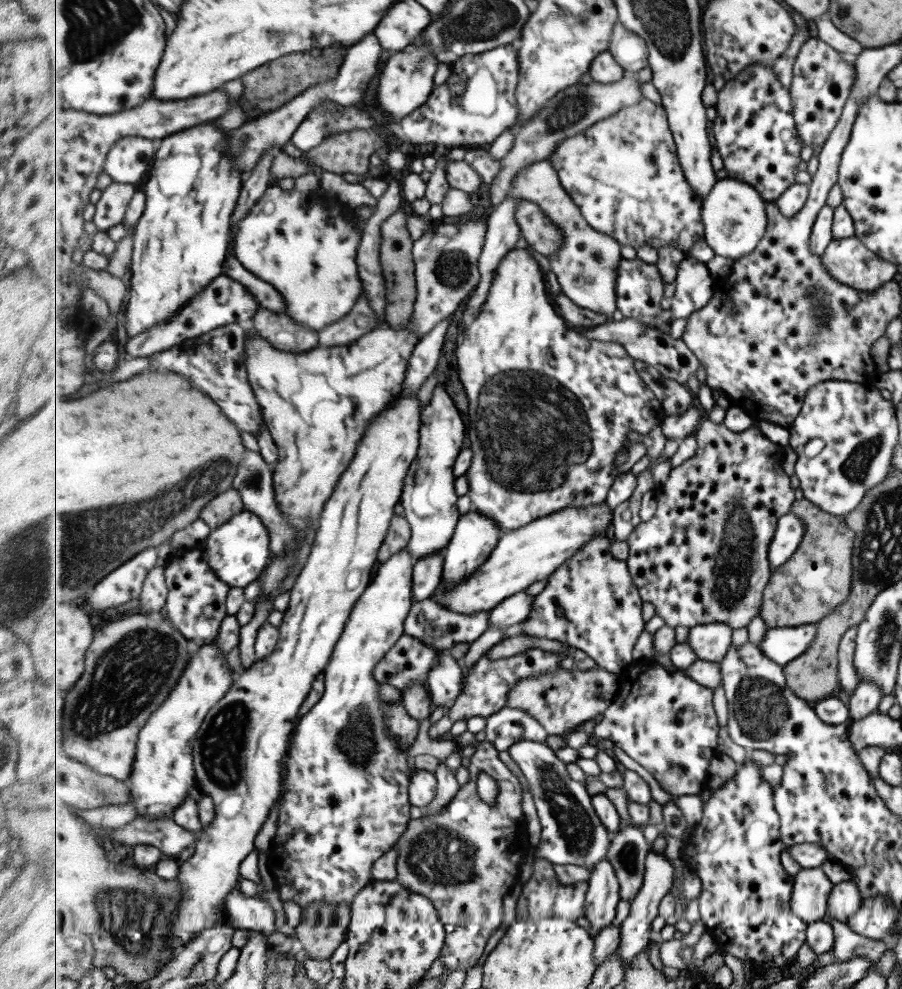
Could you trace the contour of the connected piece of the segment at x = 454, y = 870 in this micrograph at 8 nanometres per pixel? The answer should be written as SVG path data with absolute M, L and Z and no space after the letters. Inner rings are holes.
M486 738L478 743L470 753L469 784L459 790L455 800L442 808L442 813L431 816L423 814L418 819L409 821L408 829L396 844L399 851L396 866L397 881L411 892L430 898L438 910L439 918L448 928L443 954L438 959L450 973L453 970L468 970L483 956L489 938L503 922L503 898L515 884L519 883L520 866L524 854L533 847L537 847L529 843L527 822L523 821L525 820L523 806L521 806L523 786L519 778L501 762L499 751ZM481 772L490 775L497 783L498 794L495 798L495 805L483 802L477 792L476 780Z

